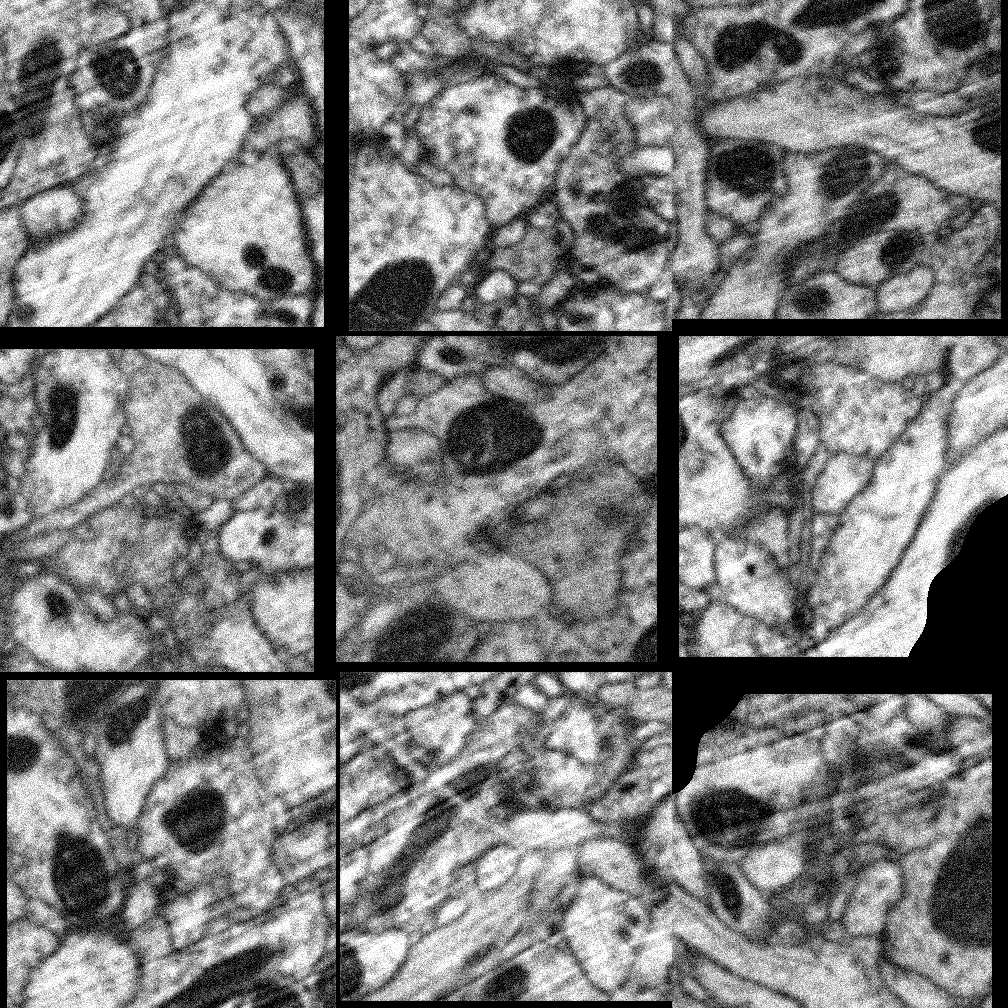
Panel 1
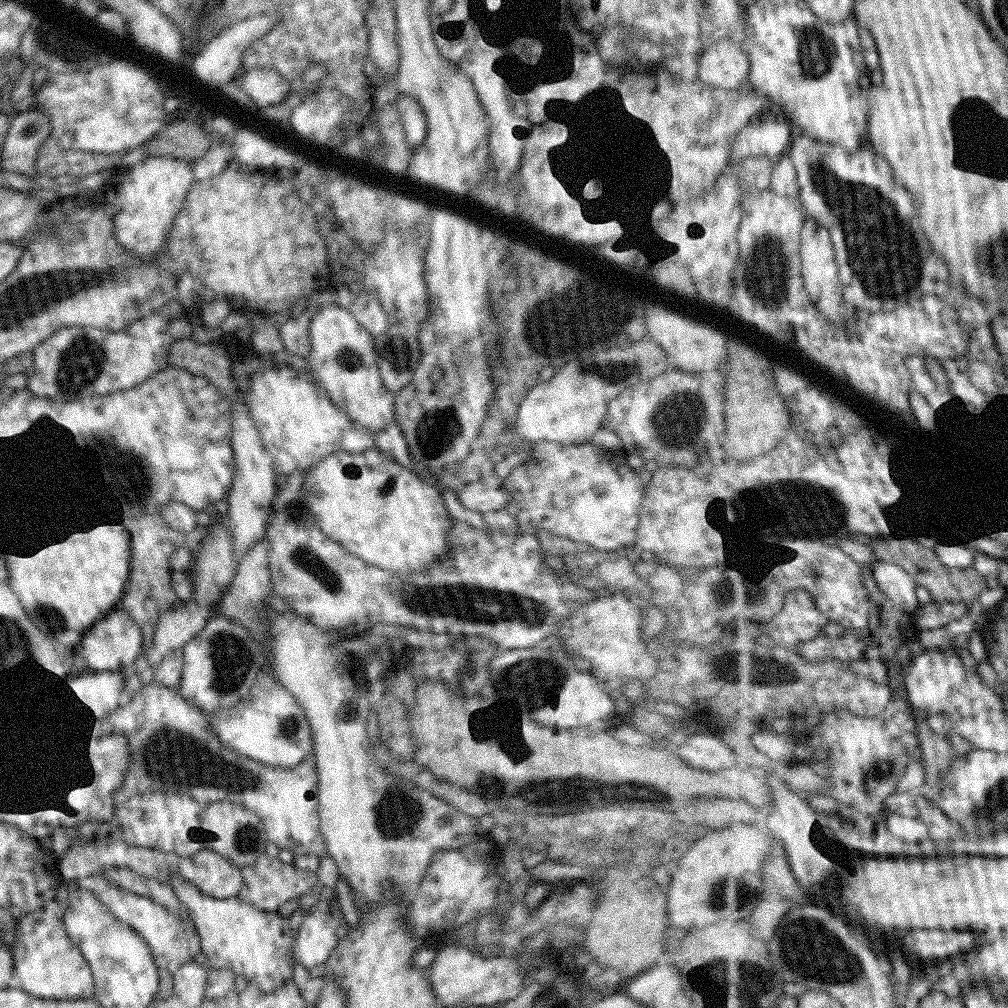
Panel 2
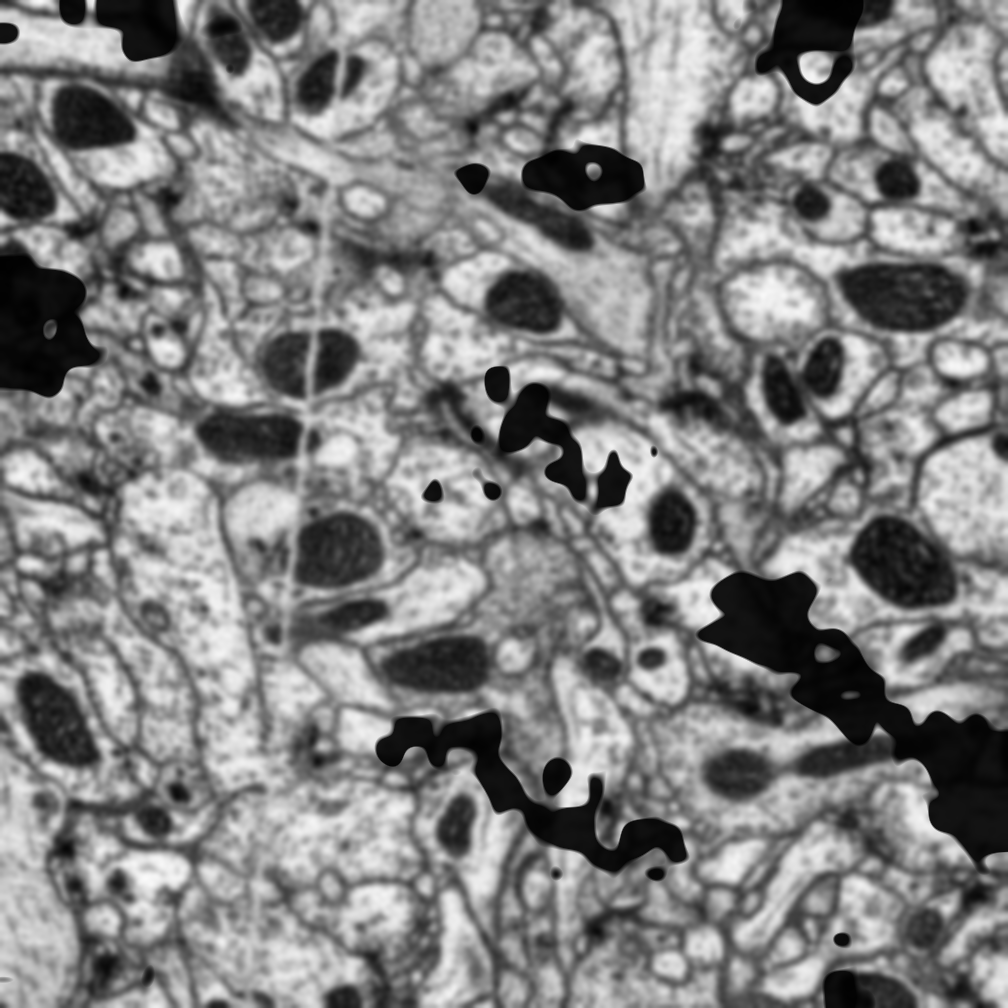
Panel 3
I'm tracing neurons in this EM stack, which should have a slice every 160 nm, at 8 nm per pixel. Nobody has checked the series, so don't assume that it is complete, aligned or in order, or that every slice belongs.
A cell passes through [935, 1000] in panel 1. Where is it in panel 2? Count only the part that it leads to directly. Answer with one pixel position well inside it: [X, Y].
[485, 62]

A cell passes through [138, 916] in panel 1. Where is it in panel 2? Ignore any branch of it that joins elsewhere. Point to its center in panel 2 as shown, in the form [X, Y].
[485, 496]

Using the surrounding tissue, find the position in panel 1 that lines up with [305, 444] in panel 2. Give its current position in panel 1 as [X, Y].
[303, 630]

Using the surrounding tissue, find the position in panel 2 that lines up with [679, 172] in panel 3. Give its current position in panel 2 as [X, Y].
[367, 865]

